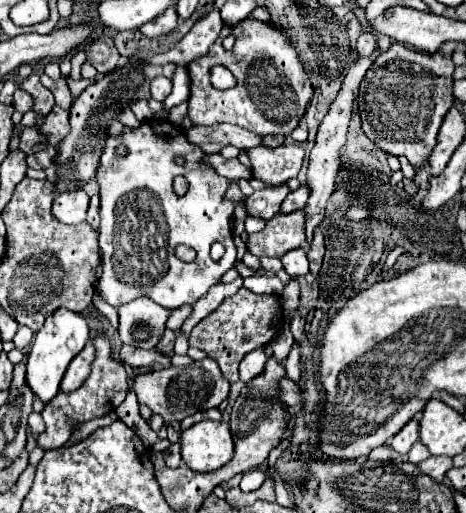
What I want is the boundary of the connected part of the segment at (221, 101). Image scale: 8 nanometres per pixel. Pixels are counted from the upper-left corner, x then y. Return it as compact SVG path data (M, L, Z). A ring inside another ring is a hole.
M246 18L232 28L224 26L210 52L188 66L188 74L192 78L192 92L186 116L194 126L230 122L262 136L288 136L298 126L312 98L312 84L308 82L308 76L302 70L302 62L298 60L298 54L290 46L288 38L274 24L258 22L252 18ZM228 34L236 36L236 44L232 50L226 50L222 46L222 40ZM216 64L226 66L236 76L238 84L232 90L216 90L210 84L210 68Z

